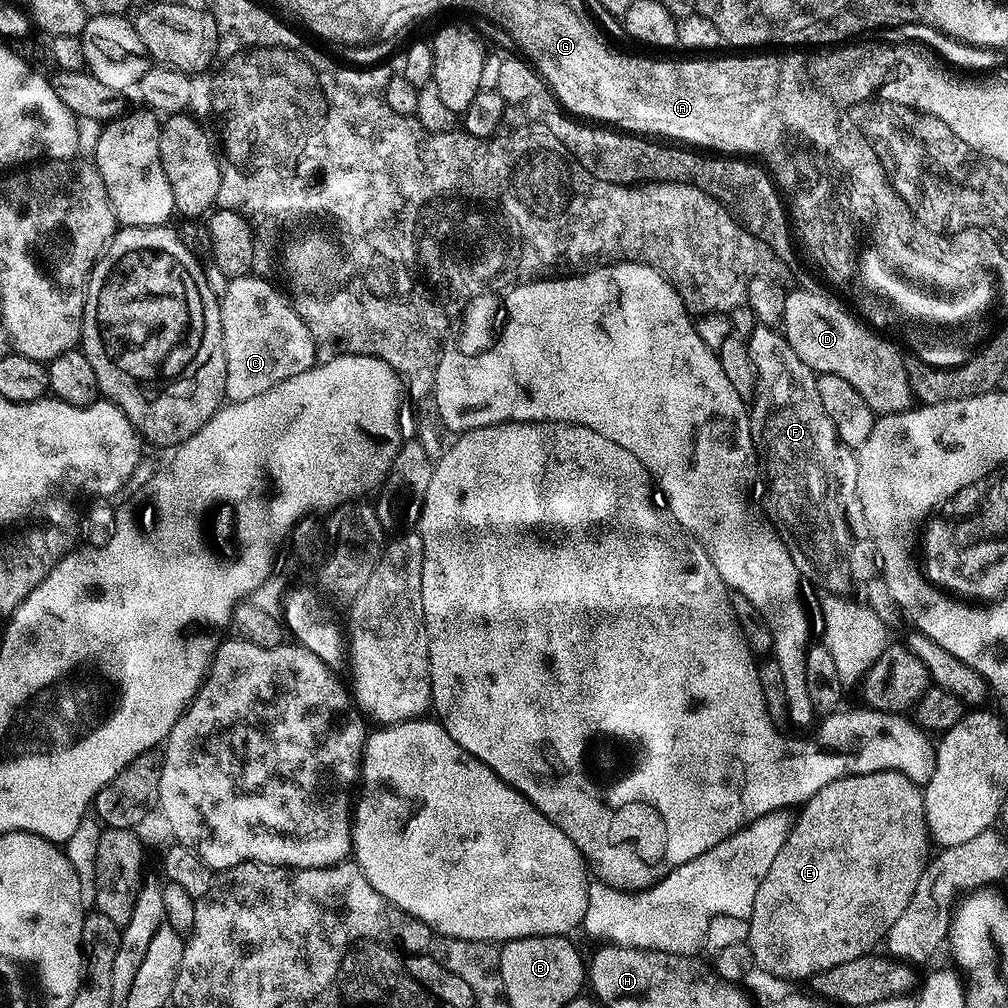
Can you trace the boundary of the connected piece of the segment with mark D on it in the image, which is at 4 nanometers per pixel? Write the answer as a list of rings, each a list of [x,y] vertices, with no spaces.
[[[788,292],[786,298],[786,310],[784,311],[784,319],[782,321],[782,334],[788,339],[788,345],[794,350],[794,354],[798,354],[798,358],[802,358],[802,362],[806,362],[806,366],[812,369],[817,374],[838,374],[838,378],[848,382],[850,386],[854,386],[854,390],[858,392],[866,402],[866,406],[872,408],[873,413],[887,414],[889,412],[906,412],[909,408],[913,407],[914,397],[912,394],[912,387],[908,381],[908,369],[906,367],[905,357],[900,357],[900,352],[892,344],[887,344],[883,335],[877,334],[872,328],[865,326],[851,311],[843,312],[838,305],[832,300],[827,300],[824,296],[819,296],[816,292]]]

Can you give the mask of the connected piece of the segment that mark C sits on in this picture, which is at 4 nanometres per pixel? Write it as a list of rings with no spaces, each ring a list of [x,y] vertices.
[[[255,274],[237,276],[229,279],[224,288],[224,294],[219,297],[218,311],[222,322],[222,342],[226,354],[226,386],[224,395],[231,403],[246,402],[246,398],[254,398],[283,380],[294,378],[317,363],[316,343],[306,330],[302,318],[292,309],[291,303],[282,295],[269,280],[262,280]]]

